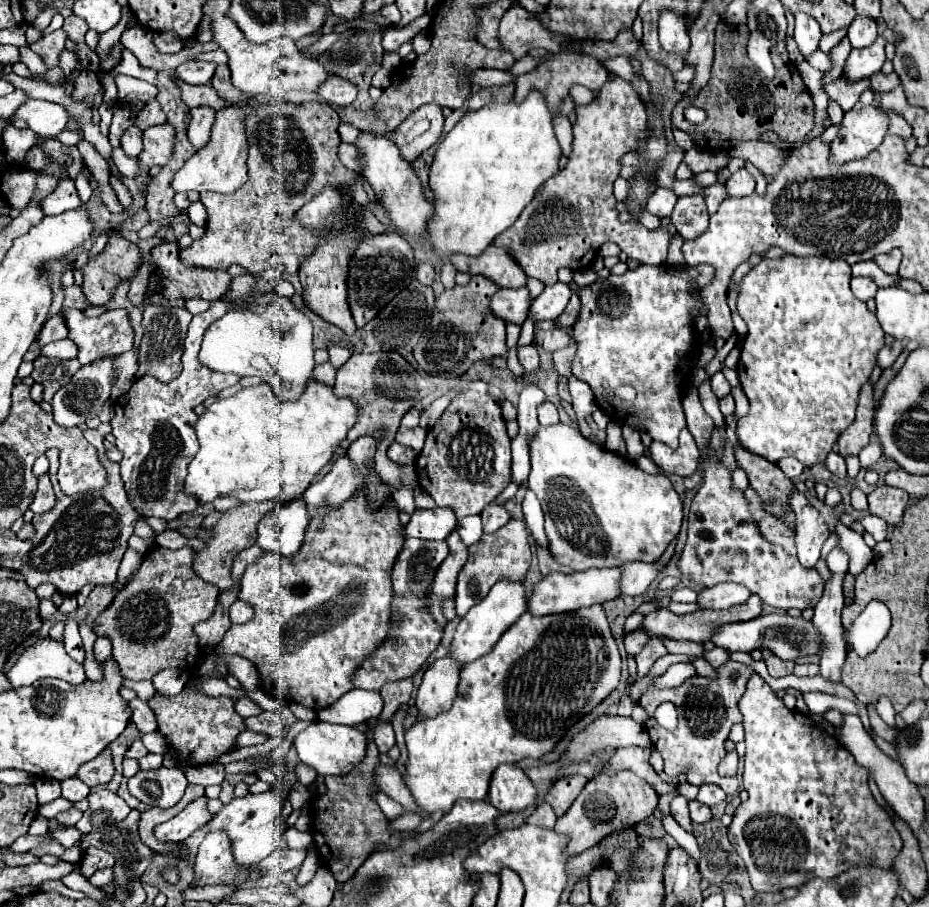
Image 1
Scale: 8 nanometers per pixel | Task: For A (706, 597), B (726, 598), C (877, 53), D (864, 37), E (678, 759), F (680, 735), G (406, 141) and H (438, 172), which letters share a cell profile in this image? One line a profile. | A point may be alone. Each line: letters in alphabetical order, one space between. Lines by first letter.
A B
C
D
E F
G
H

